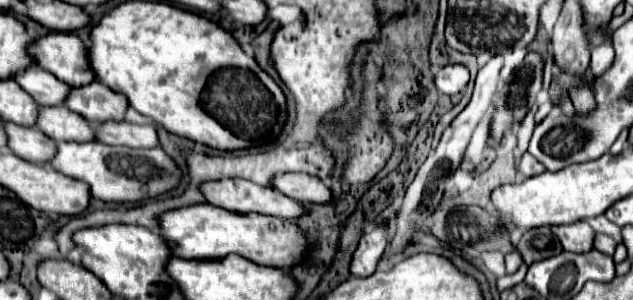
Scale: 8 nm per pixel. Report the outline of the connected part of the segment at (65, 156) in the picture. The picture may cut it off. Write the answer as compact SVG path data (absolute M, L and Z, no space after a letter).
M60 142L56 158L48 164L70 178L90 184L90 192L94 198L116 204L158 198L170 190L180 188L182 184L182 170L162 148L134 150L126 146L108 146L100 142Z

